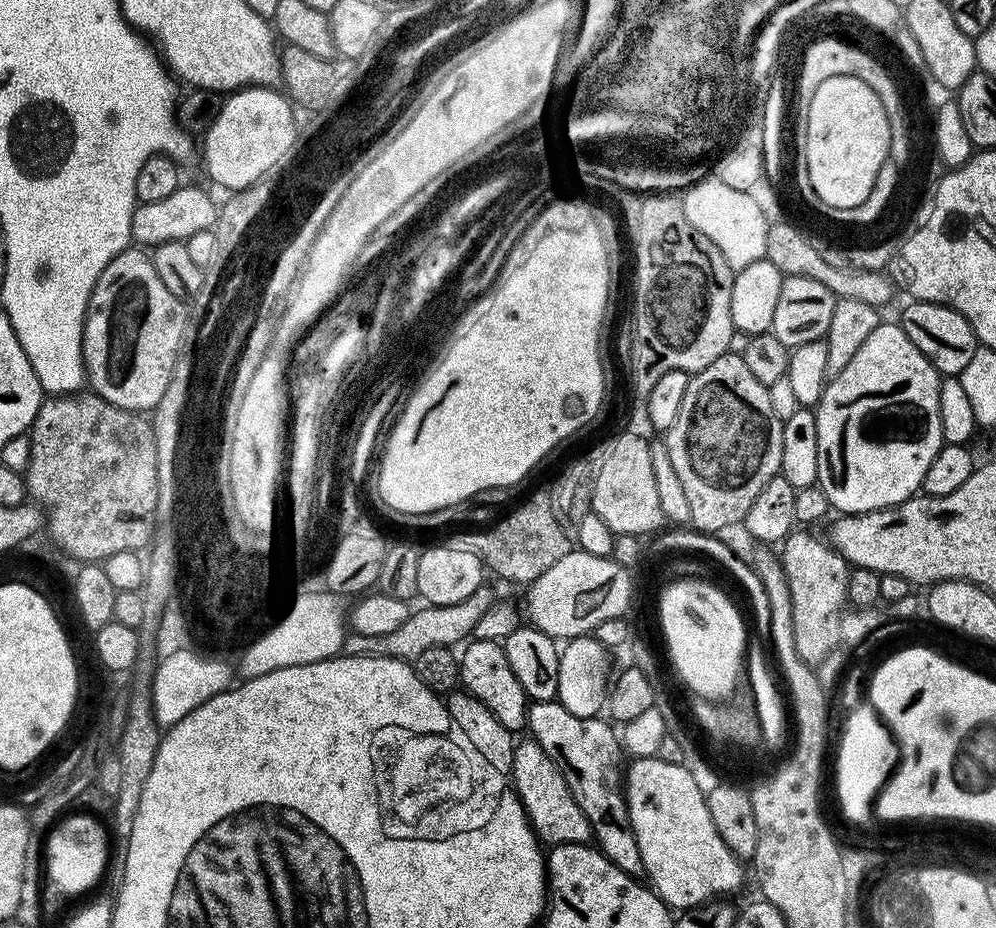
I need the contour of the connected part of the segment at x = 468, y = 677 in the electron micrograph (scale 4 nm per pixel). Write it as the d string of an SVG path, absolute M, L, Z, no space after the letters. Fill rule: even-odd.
M469 639L459 653L460 684L463 691L470 693L506 730L513 734L525 731L528 722L528 705L530 703L526 690L522 690L522 682L518 682L514 670L510 670L510 662L506 659L506 650L499 640Z

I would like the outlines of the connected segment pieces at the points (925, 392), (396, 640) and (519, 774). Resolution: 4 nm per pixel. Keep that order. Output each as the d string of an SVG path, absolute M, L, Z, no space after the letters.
M882 322L876 327L874 334L870 334L866 338L866 342L862 342L858 354L854 354L854 358L850 358L846 370L842 370L842 374L838 374L838 378L827 381L825 390L820 396L820 402L814 408L818 422L818 486L826 494L829 505L835 511L837 508L837 513L859 514L873 512L879 508L892 508L896 504L912 499L923 489L926 470L930 470L930 462L934 462L934 458L945 445L942 434L942 414L940 413L941 379L940 371L929 362L926 354L922 354L922 350L918 350L918 346L914 346L914 342L910 342L910 338L906 338L899 323Z
M481 586L478 590L474 590L474 594L470 594L470 598L462 602L454 602L450 606L438 606L437 604L420 606L420 609L416 608L411 615L408 615L406 622L398 626L398 630L390 634L381 636L345 635L343 655L388 656L390 659L414 662L418 654L422 654L422 650L430 650L434 646L452 648L463 645L475 633L478 618L482 618L482 614L486 614L486 610L492 607L493 603L494 597L492 597L491 590L488 589L488 586Z
M531 738L517 743L512 749L514 762L510 773L510 784L519 796L525 814L528 816L532 829L545 845L583 844L587 845L593 839L592 827L582 814L578 802L570 794L570 786L566 786L566 778L554 766L554 758L542 750L539 742Z

